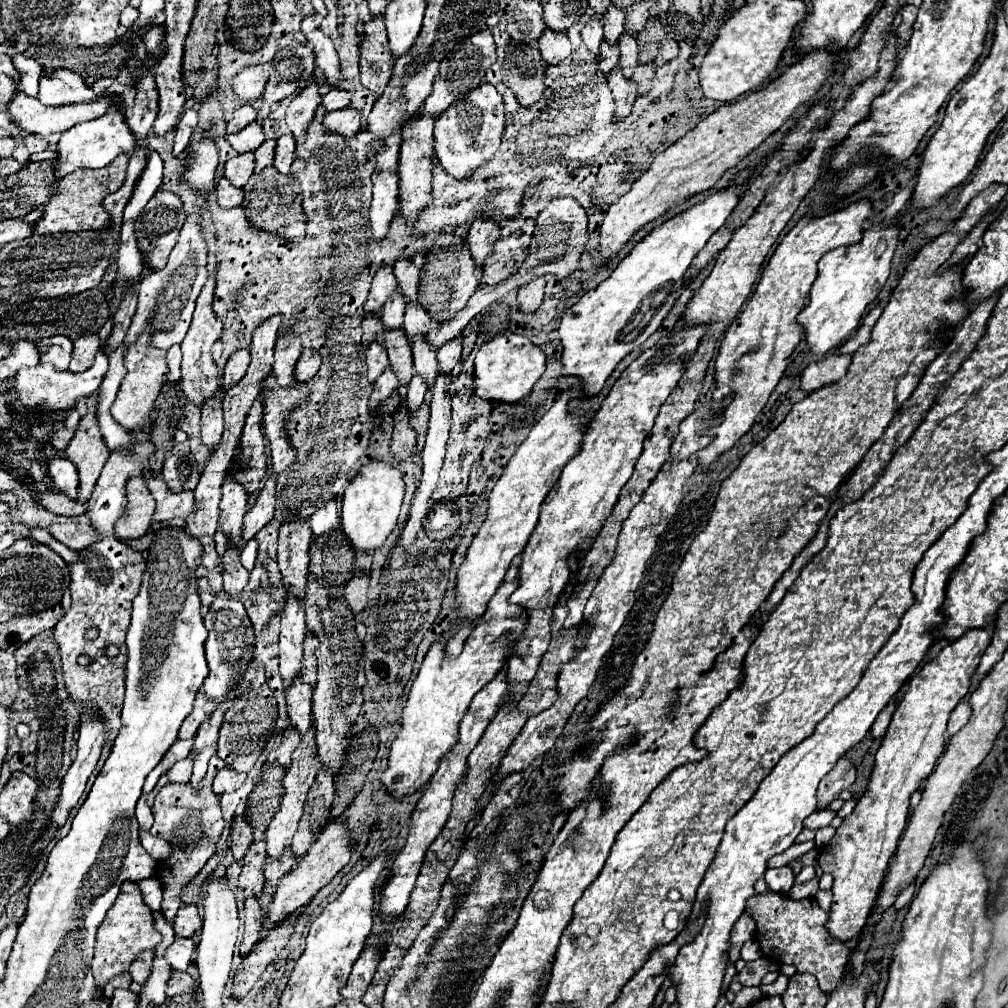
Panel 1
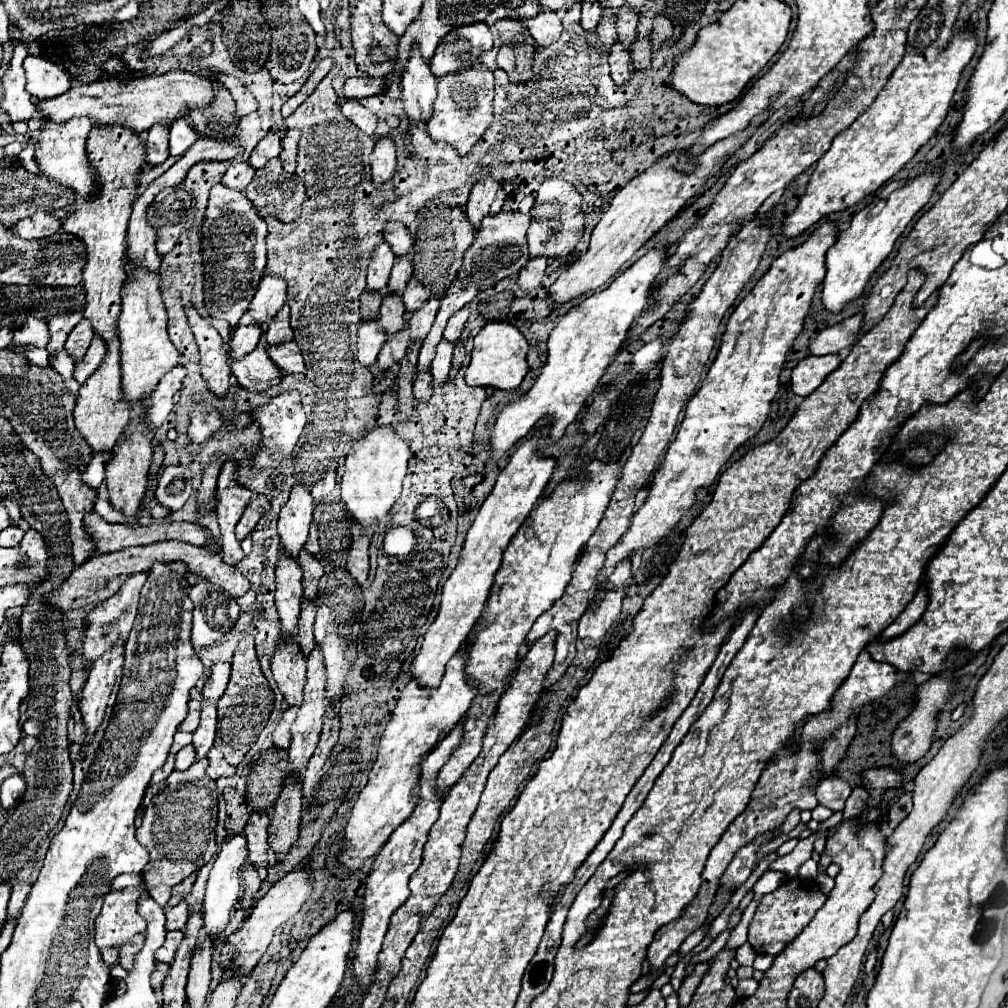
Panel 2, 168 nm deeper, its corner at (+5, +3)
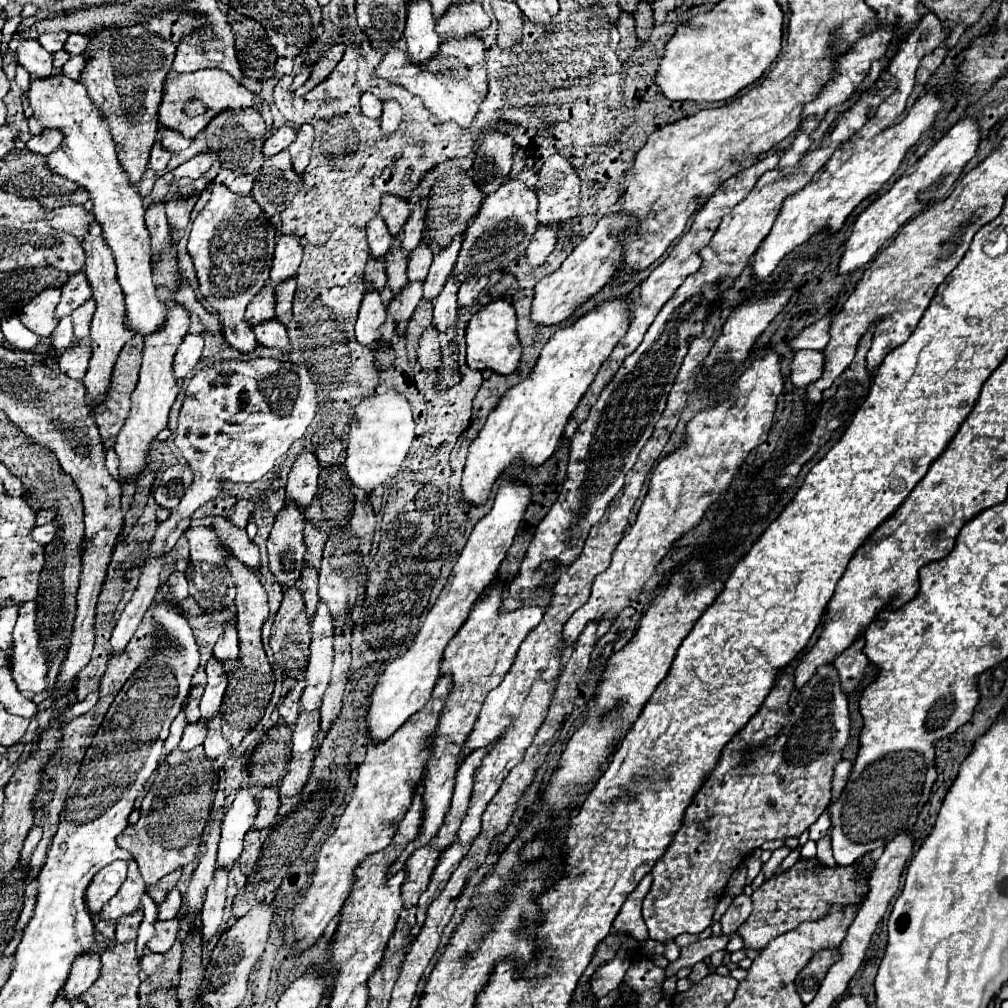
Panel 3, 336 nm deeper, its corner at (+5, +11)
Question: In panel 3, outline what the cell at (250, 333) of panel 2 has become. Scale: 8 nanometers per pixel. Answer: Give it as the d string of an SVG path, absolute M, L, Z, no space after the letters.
M262 289L254 297L254 301L250 301L250 305L246 309L246 321L248 321L248 325L254 327L254 325L260 325L262 321L274 319L274 303L276 303L274 293Z

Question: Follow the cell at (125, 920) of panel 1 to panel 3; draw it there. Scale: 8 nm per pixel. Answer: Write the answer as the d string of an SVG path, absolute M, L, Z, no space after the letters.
M130 861L128 867L128 877L124 881L124 885L118 889L118 893L102 907L102 911L98 913L98 917L102 921L110 921L110 923L118 923L118 919L122 915L130 915L136 913L140 909L140 897L146 891L146 883L140 877L138 865L136 861Z

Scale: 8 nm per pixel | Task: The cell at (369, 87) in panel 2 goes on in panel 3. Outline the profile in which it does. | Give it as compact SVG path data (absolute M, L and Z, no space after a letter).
M468 35L464 39L448 39L440 43L438 53L430 59L426 69L412 65L412 61L406 55L406 49L390 49L374 69L374 75L396 85L402 85L410 93L418 95L424 101L424 107L430 113L434 113L434 117L440 123L454 121L464 129L470 127L478 113L478 107L482 105L488 93L484 43L476 35Z

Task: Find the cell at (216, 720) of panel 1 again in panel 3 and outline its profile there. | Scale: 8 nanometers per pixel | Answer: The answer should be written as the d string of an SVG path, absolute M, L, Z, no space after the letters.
M226 623L222 637L214 645L214 659L220 665L224 665L226 661L238 659L238 635L236 635L236 627L232 623Z

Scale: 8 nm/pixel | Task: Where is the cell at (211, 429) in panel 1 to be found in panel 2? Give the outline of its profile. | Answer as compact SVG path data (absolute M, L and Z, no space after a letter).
M190 303L186 305L186 317L196 337L196 343L200 347L202 377L206 379L210 391L214 391L218 397L224 397L232 373L228 367L228 353L224 349L222 337L204 317L198 315L198 311Z

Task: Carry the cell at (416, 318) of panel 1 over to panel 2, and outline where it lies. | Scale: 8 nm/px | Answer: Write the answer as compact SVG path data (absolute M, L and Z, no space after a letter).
M410 277L408 285L406 285L404 293L402 293L406 311L408 311L408 313L414 313L416 309L420 309L420 307L426 303L426 297L428 297L426 287L424 287L416 277Z

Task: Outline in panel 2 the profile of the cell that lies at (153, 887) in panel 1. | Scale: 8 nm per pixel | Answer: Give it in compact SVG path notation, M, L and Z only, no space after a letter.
M122 873L122 875L118 875L116 879L114 879L114 883L112 883L112 889L124 889L124 887L130 887L130 885L140 885L142 887L142 893L148 893L146 891L146 887L144 887L144 881L142 881L142 877L140 875L126 875L126 873Z

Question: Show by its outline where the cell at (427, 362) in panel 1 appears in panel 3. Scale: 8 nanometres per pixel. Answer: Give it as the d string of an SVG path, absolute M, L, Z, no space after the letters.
M456 235L446 249L442 249L440 253L434 255L428 277L424 281L424 297L422 297L422 301L434 301L434 297L438 297L438 293L442 291L442 285L446 285L446 281L448 281L452 269L454 269L458 251L462 247L462 241L464 241L464 237Z

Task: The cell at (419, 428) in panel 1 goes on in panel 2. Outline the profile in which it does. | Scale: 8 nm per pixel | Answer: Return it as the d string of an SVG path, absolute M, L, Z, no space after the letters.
M426 369L426 373L420 371L420 375L416 375L414 397L418 401L428 401L428 397L432 397L432 375L430 375L430 369Z

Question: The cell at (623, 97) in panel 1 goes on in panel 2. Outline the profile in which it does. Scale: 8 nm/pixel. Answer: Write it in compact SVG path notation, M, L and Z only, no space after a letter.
M616 41L610 49L610 75L614 83L624 85L632 77L632 73L634 73L634 65L628 49L620 41Z

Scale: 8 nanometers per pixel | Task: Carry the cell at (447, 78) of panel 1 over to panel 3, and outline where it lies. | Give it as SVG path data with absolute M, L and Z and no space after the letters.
M462 3L450 7L442 15L442 19L436 25L436 33L440 41L446 41L450 37L478 35L488 27L490 27L490 19L480 3Z

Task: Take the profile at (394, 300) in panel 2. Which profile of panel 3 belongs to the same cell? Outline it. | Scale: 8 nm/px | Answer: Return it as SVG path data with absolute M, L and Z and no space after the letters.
M396 239L394 245L392 245L392 249L390 249L390 253L386 255L388 287L390 287L390 291L392 291L394 297L402 291L402 287L406 287L406 281L408 281L408 277L406 277L406 263L408 263L408 259L402 255L400 241Z

